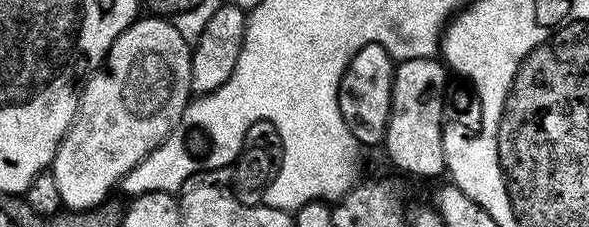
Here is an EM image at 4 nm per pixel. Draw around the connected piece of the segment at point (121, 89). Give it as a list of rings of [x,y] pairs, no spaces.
[[[140,16],[128,29],[121,31],[121,35],[117,35],[107,58],[82,86],[73,123],[65,131],[55,159],[49,166],[49,171],[57,179],[57,191],[61,191],[61,199],[68,210],[86,211],[102,205],[112,196],[111,188],[115,189],[131,169],[174,131],[193,97],[191,51],[192,46],[181,37],[173,21],[162,16]]]

